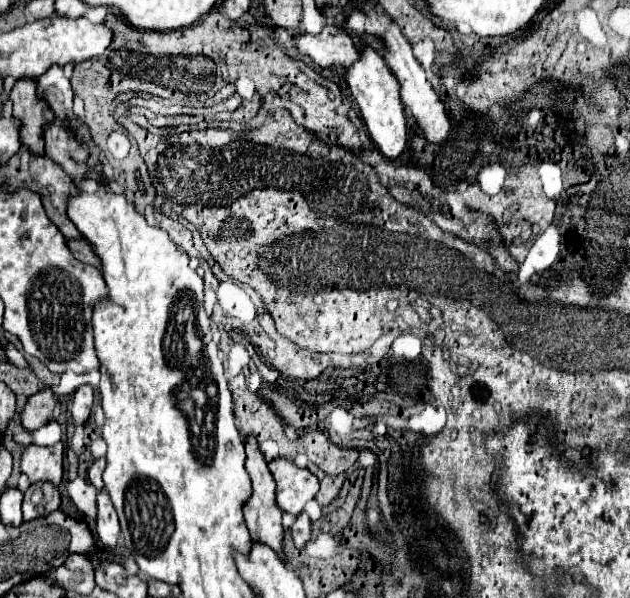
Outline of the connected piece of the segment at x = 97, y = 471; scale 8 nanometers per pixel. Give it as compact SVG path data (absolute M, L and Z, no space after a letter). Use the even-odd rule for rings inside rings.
M101 457L101 459L95 459L95 463L89 467L89 473L87 473L87 477L89 477L89 481L97 487L97 489L101 489L103 487L103 479L101 479L101 475L103 475L103 471L105 471L105 457Z

